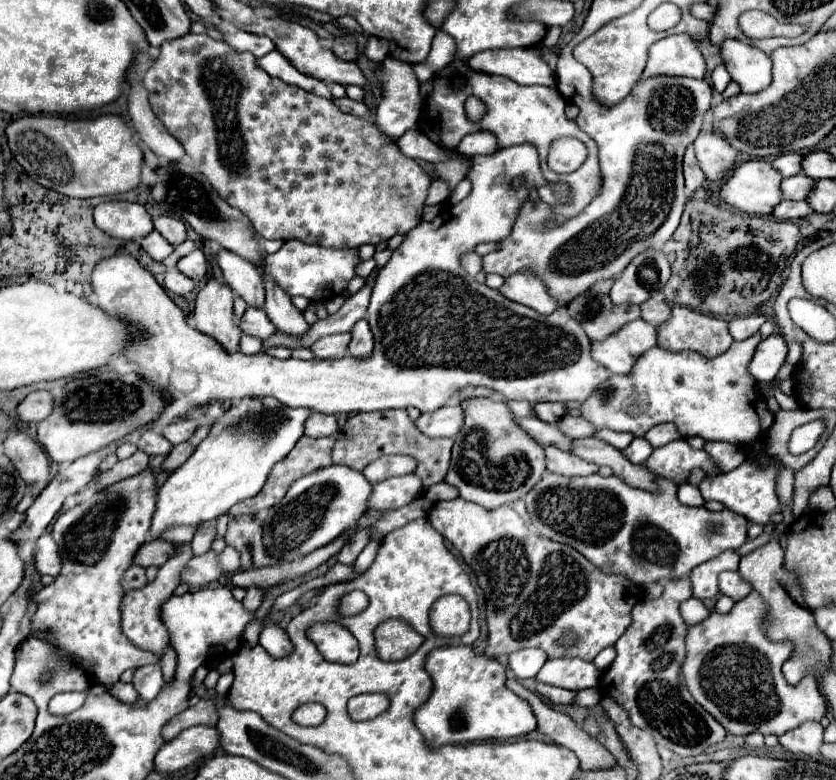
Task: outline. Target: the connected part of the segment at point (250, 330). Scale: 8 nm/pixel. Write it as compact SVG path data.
M248 307L246 309L246 313L240 319L240 329L248 335L258 337L258 339L266 339L276 331L276 327L268 319L266 311L258 309L258 307Z

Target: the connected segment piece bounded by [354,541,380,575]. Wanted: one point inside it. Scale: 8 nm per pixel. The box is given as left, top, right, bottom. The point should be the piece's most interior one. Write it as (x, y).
(364, 560)

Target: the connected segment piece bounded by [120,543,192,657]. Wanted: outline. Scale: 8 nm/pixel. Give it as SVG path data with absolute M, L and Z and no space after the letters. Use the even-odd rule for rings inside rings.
M186 543L186 545L180 545L178 551L176 551L176 555L170 557L158 569L158 575L156 575L154 583L148 583L146 587L140 587L140 589L126 591L126 595L122 597L122 605L120 605L120 611L122 611L122 633L126 635L126 639L130 643L134 643L136 647L142 647L144 651L152 651L158 657L162 657L164 651L166 651L166 647L168 647L168 631L166 631L166 627L160 621L160 605L178 587L178 583L180 583L180 571L184 569L184 563L188 563L188 559L192 559L192 549Z

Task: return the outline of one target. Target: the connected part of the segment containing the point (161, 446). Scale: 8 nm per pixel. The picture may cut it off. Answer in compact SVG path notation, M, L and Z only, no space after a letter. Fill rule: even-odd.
M146 429L140 433L140 439L138 439L138 449L146 451L148 455L168 455L172 451L172 443L168 443L168 439L164 439L158 431L152 431L152 429Z

